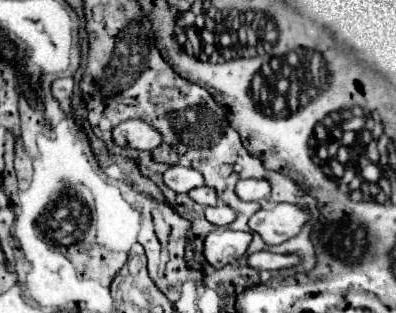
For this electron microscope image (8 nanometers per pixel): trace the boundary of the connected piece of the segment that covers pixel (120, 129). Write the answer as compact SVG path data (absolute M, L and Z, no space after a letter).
M126 120L112 130L112 140L118 146L128 146L134 150L148 150L152 152L162 144L160 132L156 132L144 120Z

